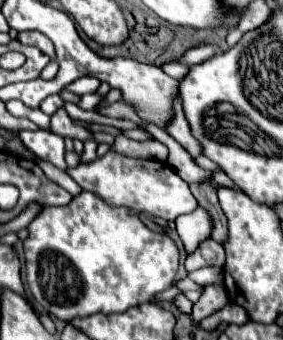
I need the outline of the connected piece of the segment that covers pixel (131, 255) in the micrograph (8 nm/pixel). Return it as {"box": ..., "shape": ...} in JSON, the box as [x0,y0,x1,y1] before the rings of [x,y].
{"box":[23,191,179,321],"shape":[[[81,191],[77,197],[73,197],[73,201],[69,205],[63,207],[47,207],[43,209],[29,225],[31,235],[23,241],[23,249],[25,249],[25,259],[27,259],[27,283],[29,289],[35,297],[35,301],[53,317],[63,319],[63,321],[71,321],[75,317],[89,317],[93,313],[103,313],[103,315],[111,315],[111,313],[123,313],[129,307],[141,305],[151,301],[157,293],[165,291],[167,287],[173,285],[175,273],[179,269],[179,247],[175,245],[175,241],[167,235],[167,233],[159,233],[159,231],[151,231],[133,211],[125,209],[125,207],[107,207],[107,203],[101,203],[101,199],[97,195],[91,195],[89,191]]]}

